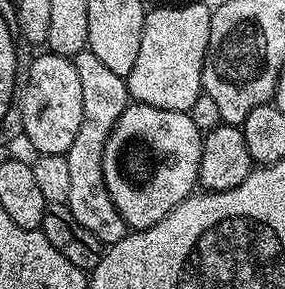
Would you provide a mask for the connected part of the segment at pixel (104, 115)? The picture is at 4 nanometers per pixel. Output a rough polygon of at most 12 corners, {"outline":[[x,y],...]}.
{"outline":[[90,51],[71,57],[82,126],[64,153],[70,214],[105,246],[130,229],[106,188],[104,147],[128,81]]}

